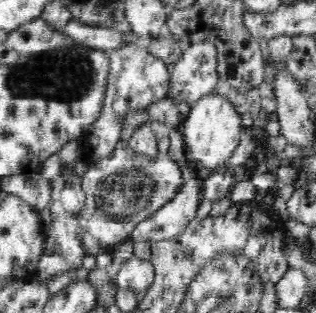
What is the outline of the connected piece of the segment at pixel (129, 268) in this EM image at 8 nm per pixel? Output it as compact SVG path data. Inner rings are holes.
M127 259L117 274L118 289L129 289L139 295L144 294L155 282L155 268L149 259Z

